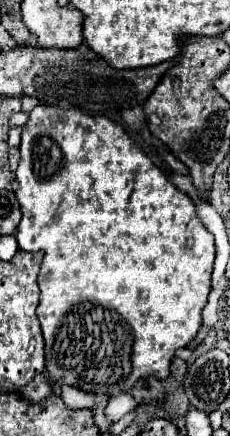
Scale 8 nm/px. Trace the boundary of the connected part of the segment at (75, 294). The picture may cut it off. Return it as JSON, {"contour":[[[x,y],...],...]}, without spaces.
{"contour":[[[38,105],[32,109],[30,119],[22,133],[20,143],[22,159],[16,171],[16,179],[20,187],[16,189],[16,197],[22,209],[22,221],[18,225],[16,239],[22,251],[44,251],[42,267],[38,273],[40,285],[40,305],[36,315],[44,333],[44,351],[46,351],[46,373],[56,381],[64,381],[66,385],[78,387],[80,391],[94,393],[98,397],[116,397],[120,393],[130,393],[134,383],[144,377],[156,377],[158,381],[168,379],[170,363],[176,355],[176,349],[186,347],[202,327],[202,309],[208,301],[210,293],[210,275],[214,263],[214,237],[200,223],[194,211],[192,199],[174,187],[174,183],[142,153],[142,149],[126,135],[126,131],[110,121],[108,117],[90,117],[76,109],[58,109],[48,105]]]}

